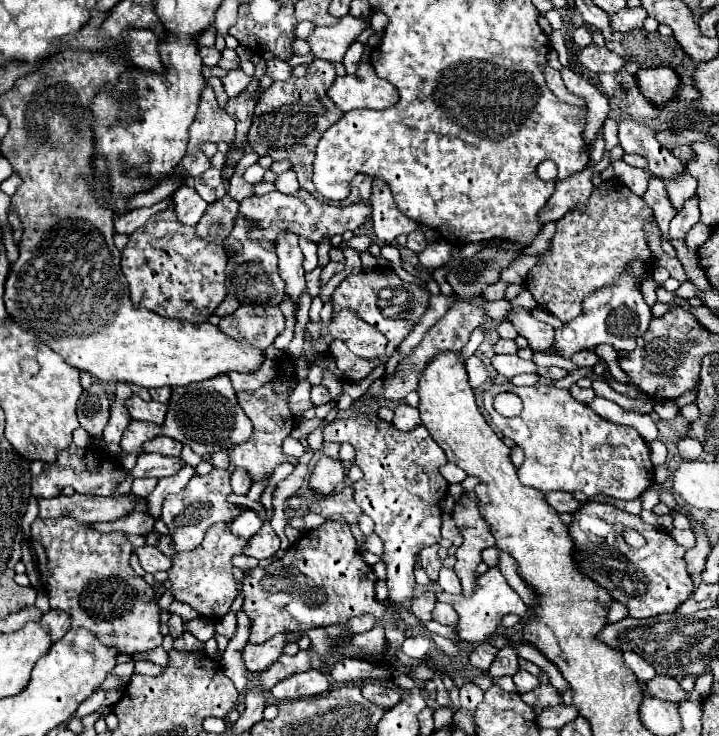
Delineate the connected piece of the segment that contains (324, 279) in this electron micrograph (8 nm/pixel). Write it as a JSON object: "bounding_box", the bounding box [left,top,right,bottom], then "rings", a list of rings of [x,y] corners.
{"bounding_box":[321,261,344,290],"rings":[[[330,261],[321,271],[321,290],[335,274],[344,270],[344,267],[344,263]]]}

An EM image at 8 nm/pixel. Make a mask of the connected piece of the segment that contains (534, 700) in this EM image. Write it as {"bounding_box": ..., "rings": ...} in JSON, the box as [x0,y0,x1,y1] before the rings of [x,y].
{"bounding_box":[521,674,563,708],"rings":[[[539,674],[539,682],[541,682],[541,686],[537,690],[527,692],[527,694],[521,694],[521,698],[523,698],[525,704],[539,706],[539,708],[549,708],[549,706],[563,704],[561,692],[549,682],[549,676],[547,674]]]}

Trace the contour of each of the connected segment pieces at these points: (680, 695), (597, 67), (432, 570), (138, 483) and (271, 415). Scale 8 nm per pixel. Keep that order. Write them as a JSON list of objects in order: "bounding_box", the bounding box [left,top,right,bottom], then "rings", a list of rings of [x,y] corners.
[{"bounding_box":[647,676,687,704],"rings":[[[655,676],[653,680],[649,680],[647,694],[665,702],[673,702],[673,704],[687,702],[687,692],[679,686],[675,678],[669,678],[669,676]]]},{"bounding_box":[579,46,627,74],"rings":[[[599,46],[583,48],[581,54],[579,54],[579,60],[593,74],[599,74],[599,72],[619,72],[619,70],[623,70],[627,66],[625,58],[617,56],[609,48],[599,48]]]},{"bounding_box":[419,544,443,582],"rings":[[[433,544],[433,546],[427,546],[427,548],[423,548],[419,552],[419,564],[427,572],[427,576],[429,576],[431,582],[437,580],[437,572],[443,566],[441,560],[439,560],[439,556],[437,556],[437,550],[439,550],[439,544]]]},{"bounding_box":[133,478,157,498],"rings":[[[137,478],[133,482],[133,492],[139,496],[139,498],[145,498],[147,494],[153,492],[153,488],[157,486],[157,478]]]},{"bounding_box":[229,382,297,480],"rings":[[[275,382],[265,384],[255,392],[237,392],[237,400],[239,400],[241,408],[245,410],[247,418],[253,422],[253,434],[251,434],[251,438],[247,442],[235,446],[229,452],[229,458],[231,458],[231,464],[235,468],[241,468],[241,470],[249,472],[253,480],[259,480],[263,476],[271,476],[273,470],[283,462],[297,464],[295,458],[285,456],[283,450],[281,450],[283,440],[289,436],[289,432],[295,426],[295,418],[293,418],[289,406],[287,406],[287,394],[283,394],[283,396],[275,394],[273,386],[275,386]]]}]

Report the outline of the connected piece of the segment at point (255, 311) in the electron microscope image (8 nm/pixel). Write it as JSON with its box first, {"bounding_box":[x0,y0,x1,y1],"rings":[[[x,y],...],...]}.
{"bounding_box":[219,304,285,350],"rings":[[[243,304],[231,316],[221,318],[219,328],[235,340],[247,340],[265,350],[283,332],[285,316],[281,308]]]}

